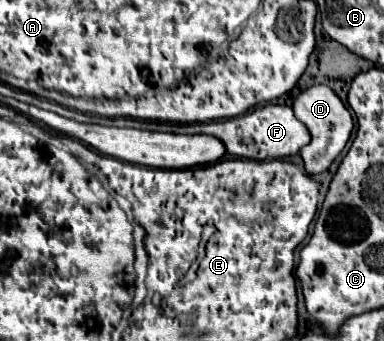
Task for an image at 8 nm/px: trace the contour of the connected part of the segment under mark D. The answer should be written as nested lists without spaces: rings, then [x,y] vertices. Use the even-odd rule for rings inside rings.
[[[323,84],[311,86],[311,88],[303,90],[303,92],[299,92],[295,96],[295,100],[293,100],[293,112],[311,132],[311,142],[305,148],[301,148],[301,158],[305,162],[305,170],[311,176],[319,174],[319,172],[327,170],[331,166],[331,162],[345,148],[345,144],[347,144],[347,140],[351,136],[351,130],[353,130],[353,116],[345,108],[341,98],[329,86],[323,86]]]

